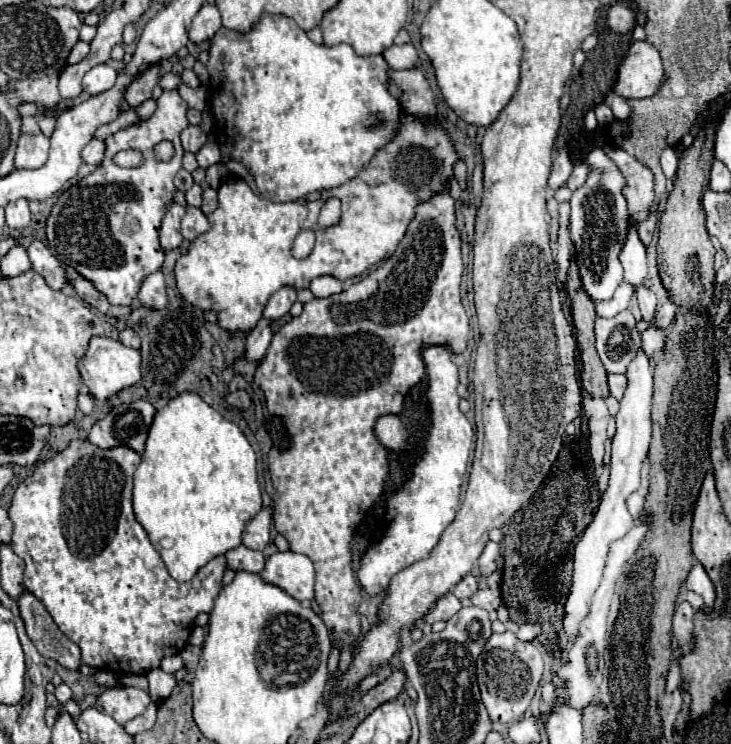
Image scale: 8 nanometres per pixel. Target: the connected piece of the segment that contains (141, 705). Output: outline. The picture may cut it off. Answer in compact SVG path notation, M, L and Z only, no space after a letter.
M108 688L98 696L98 702L102 710L118 724L126 724L128 720L140 716L152 700L150 694L142 688Z

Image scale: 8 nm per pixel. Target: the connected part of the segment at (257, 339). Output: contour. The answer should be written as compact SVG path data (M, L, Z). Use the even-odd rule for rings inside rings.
M262 318L256 328L248 334L246 338L246 358L248 360L260 360L268 346L270 346L270 340L272 340L272 324L274 320L268 320L268 318Z

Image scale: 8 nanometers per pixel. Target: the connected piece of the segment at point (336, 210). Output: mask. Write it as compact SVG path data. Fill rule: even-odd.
M330 198L322 206L322 212L318 216L318 226L328 228L328 226L334 226L338 222L340 222L340 202L336 198Z

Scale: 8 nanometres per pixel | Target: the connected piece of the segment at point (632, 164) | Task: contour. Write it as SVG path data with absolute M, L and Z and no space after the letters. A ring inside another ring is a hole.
M606 148L606 154L610 160L616 162L622 176L626 178L624 184L624 198L628 200L628 212L632 212L632 218L636 222L644 220L648 216L648 210L654 202L654 176L652 172L640 164L634 156L626 154L620 148Z

